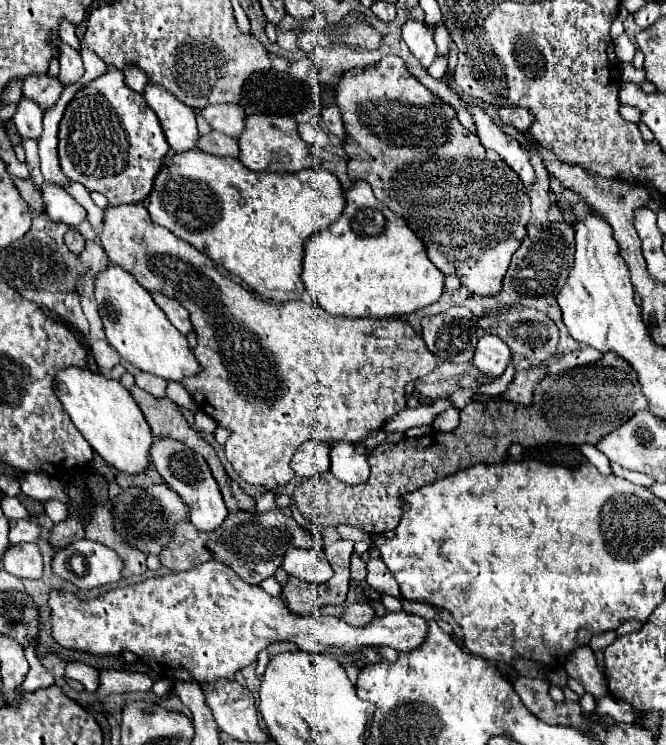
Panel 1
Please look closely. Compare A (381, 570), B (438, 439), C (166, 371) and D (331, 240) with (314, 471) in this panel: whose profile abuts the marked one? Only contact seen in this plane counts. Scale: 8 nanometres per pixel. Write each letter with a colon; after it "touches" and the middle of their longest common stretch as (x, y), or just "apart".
A: apart
B: touches (317, 477)
C: apart
D: apart

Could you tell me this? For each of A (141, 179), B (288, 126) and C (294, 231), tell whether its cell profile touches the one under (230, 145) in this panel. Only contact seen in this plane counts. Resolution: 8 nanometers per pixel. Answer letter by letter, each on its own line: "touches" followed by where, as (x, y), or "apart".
A: apart
B: touches (238, 147)
C: touches (215, 154)

